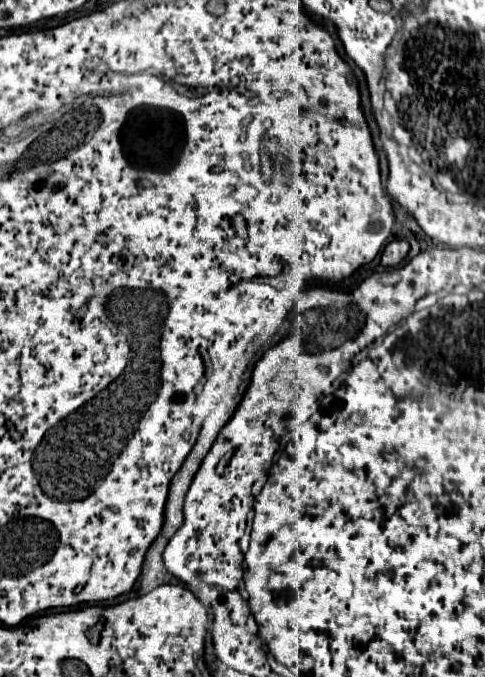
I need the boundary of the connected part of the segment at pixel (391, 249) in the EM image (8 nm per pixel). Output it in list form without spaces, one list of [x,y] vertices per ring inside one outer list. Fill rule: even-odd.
[[[392,241],[384,247],[382,251],[382,265],[384,267],[396,267],[404,261],[404,257],[408,255],[410,245],[406,241]]]

